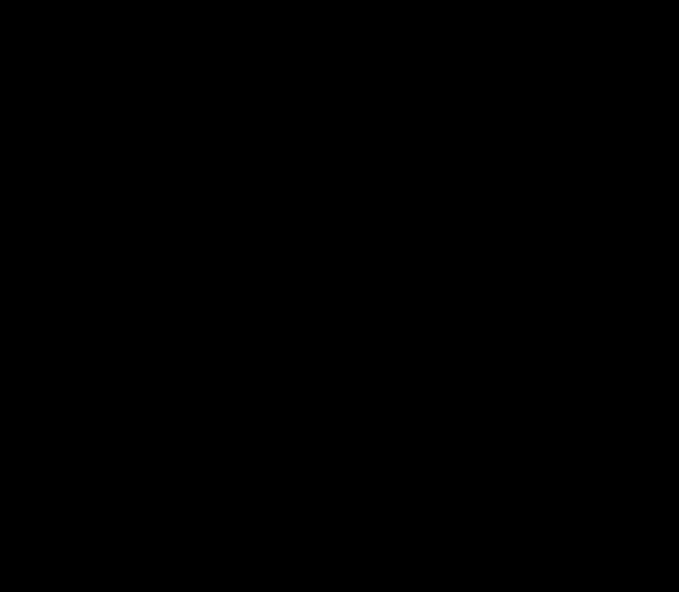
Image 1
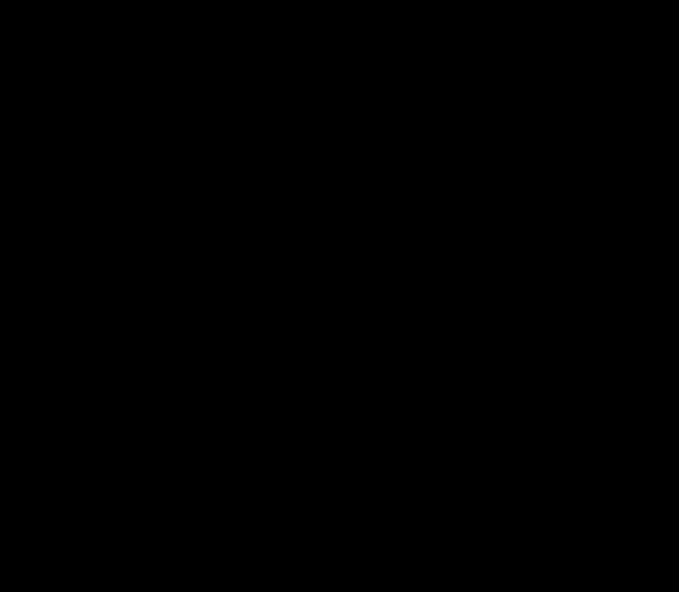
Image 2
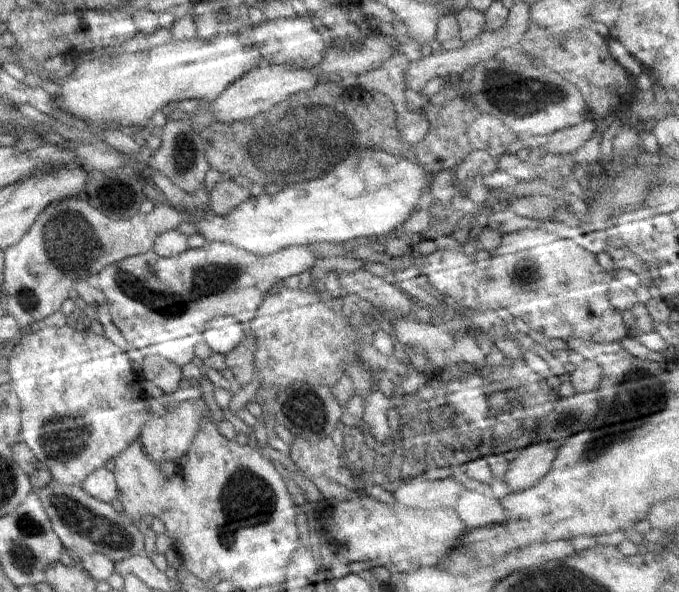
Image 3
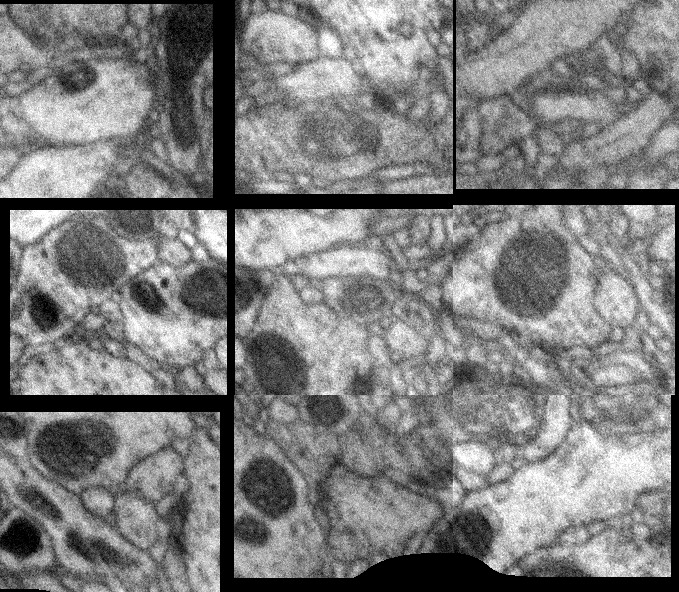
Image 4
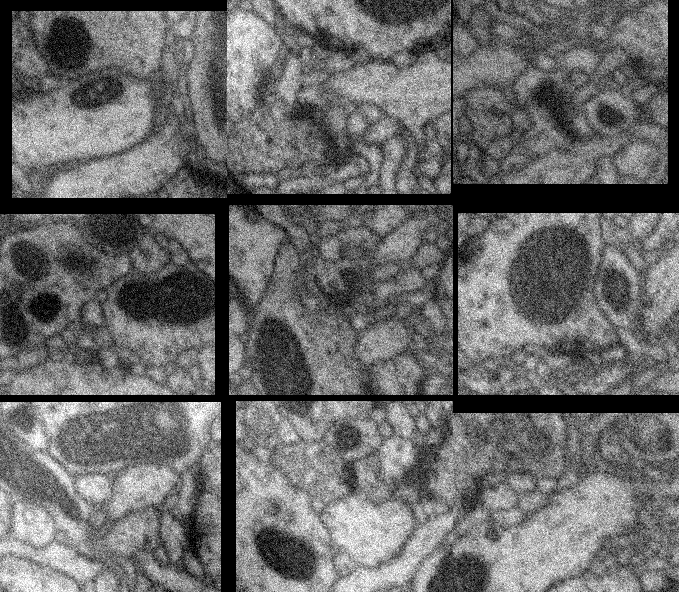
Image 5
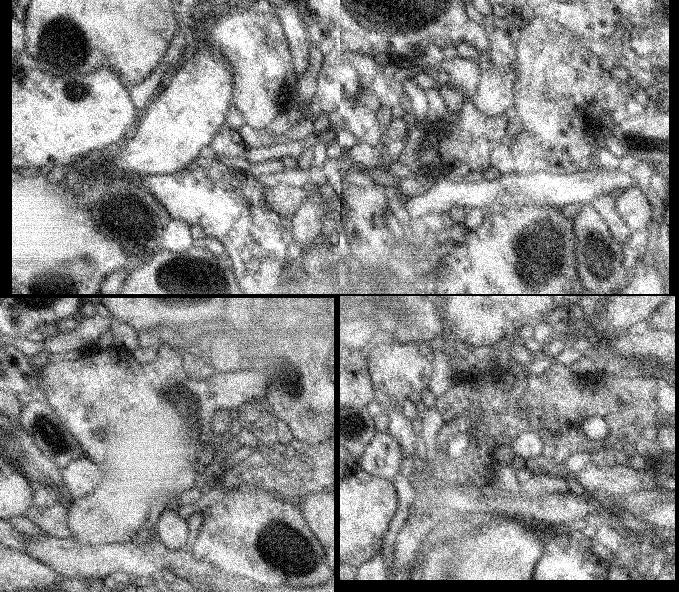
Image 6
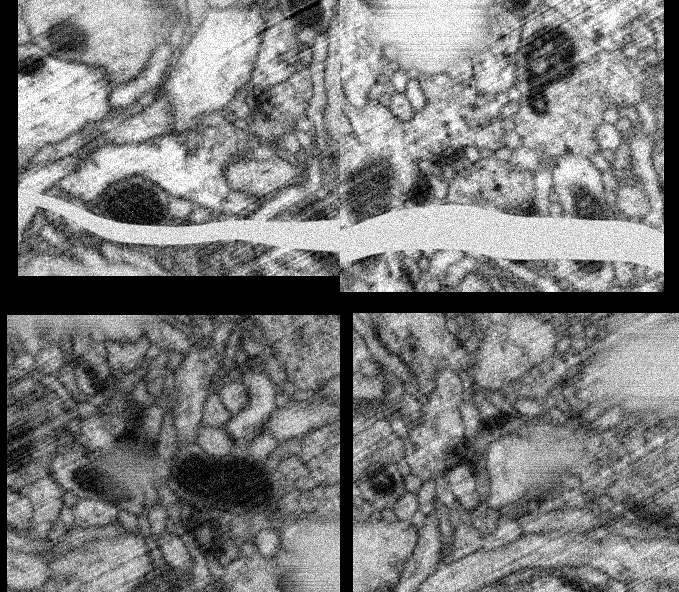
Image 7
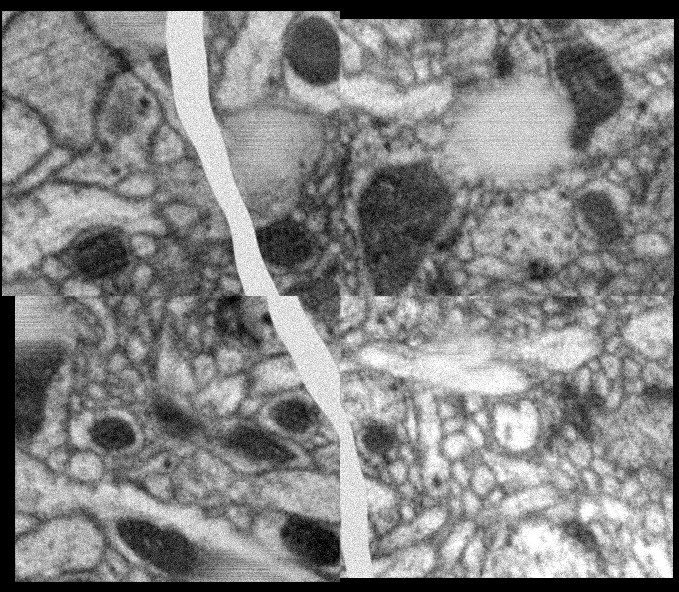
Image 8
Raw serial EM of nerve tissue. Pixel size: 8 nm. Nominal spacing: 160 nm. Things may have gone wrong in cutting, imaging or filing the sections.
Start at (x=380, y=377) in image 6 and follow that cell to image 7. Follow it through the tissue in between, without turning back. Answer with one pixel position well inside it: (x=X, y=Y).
(x=436, y=443)

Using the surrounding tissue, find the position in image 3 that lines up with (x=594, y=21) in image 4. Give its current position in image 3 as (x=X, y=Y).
(x=591, y=30)

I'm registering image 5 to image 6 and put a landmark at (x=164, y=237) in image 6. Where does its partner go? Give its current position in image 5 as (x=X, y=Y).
(x=141, y=256)

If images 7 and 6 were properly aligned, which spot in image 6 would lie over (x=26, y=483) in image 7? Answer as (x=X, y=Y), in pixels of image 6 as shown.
(x=15, y=445)

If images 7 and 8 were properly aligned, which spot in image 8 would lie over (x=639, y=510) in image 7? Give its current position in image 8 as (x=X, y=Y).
(x=635, y=460)

